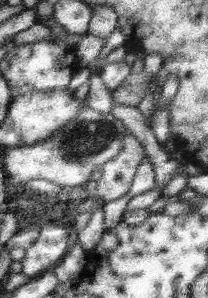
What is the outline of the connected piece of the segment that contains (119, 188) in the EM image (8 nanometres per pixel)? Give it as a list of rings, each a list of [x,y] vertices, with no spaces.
[[[126,134],[120,153],[100,169],[102,175],[95,181],[97,195],[109,202],[132,191],[132,183],[136,183],[136,175],[140,175],[140,167],[144,167],[144,163],[148,163],[148,153],[143,143],[138,136]]]

